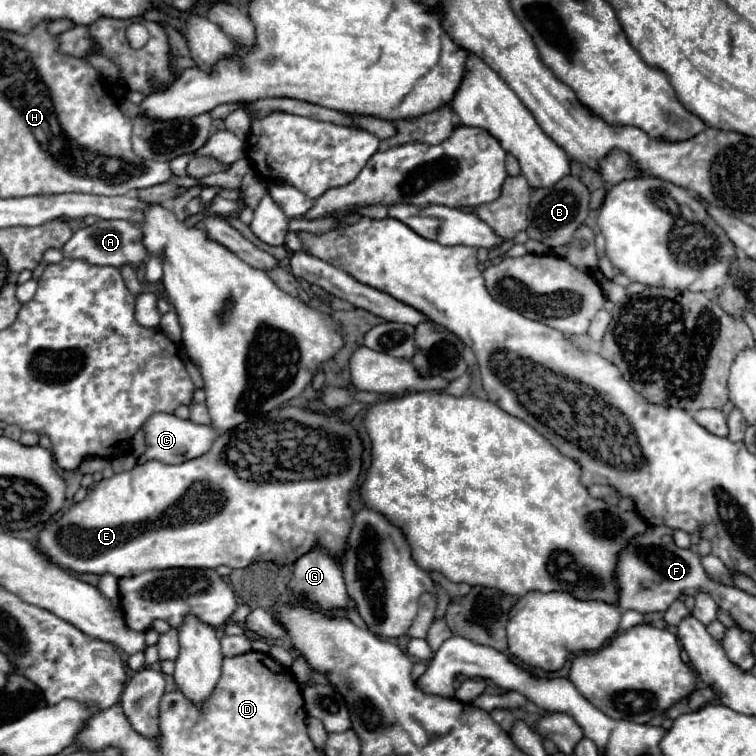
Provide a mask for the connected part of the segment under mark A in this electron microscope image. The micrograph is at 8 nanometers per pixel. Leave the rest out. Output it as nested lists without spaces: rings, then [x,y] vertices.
[[[96,221],[94,225],[76,231],[72,239],[62,247],[62,253],[68,259],[80,259],[90,265],[118,267],[118,269],[130,265],[138,269],[146,259],[150,259],[150,253],[146,251],[142,237],[144,237],[142,229],[130,221]]]

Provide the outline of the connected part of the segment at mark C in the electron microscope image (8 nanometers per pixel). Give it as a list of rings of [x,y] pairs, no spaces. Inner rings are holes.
[[[154,413],[144,423],[142,431],[146,435],[146,451],[138,457],[140,465],[146,461],[152,461],[152,459],[160,461],[160,463],[176,465],[176,463],[184,463],[184,461],[202,457],[204,453],[208,453],[208,449],[212,447],[212,441],[218,437],[210,425],[200,425],[190,419],[180,419],[172,413]]]

